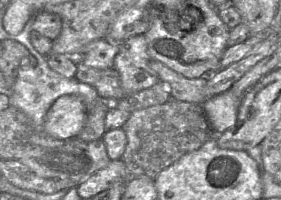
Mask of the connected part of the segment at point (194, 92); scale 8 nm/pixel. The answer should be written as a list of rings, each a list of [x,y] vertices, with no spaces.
[[[155,60],[150,61],[150,67],[170,92],[171,99],[196,104],[205,102],[208,77],[187,78]]]

